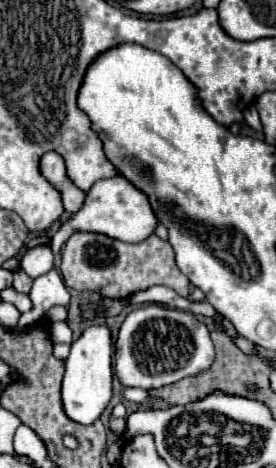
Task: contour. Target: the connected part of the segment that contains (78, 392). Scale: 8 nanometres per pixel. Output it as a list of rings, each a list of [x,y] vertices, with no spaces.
[[[90,325],[80,339],[72,343],[66,359],[66,373],[62,381],[62,409],[66,417],[80,425],[92,425],[108,407],[112,397],[112,341],[106,325]]]

